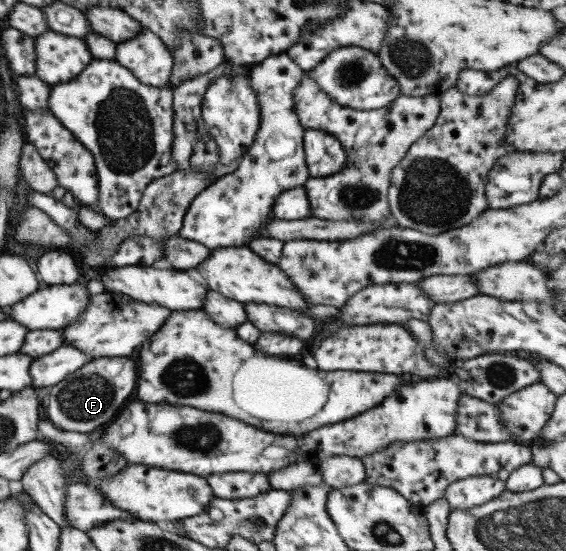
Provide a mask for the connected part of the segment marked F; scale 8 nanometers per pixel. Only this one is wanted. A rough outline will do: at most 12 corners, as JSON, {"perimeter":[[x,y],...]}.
{"perimeter":[[135,357],[96,358],[51,386],[48,419],[96,434],[138,381]]}

